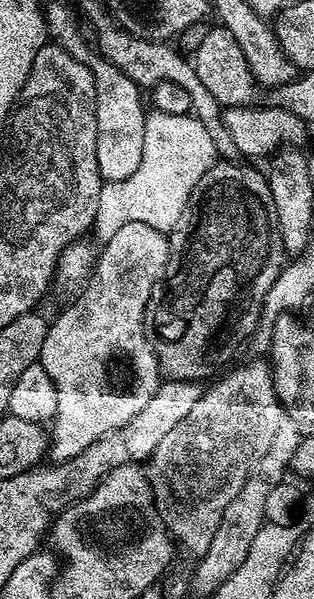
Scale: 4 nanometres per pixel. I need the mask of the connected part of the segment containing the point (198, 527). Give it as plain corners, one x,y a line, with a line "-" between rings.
250,361
254,362
239,370
231,369
219,377
213,383
215,386
207,389
196,402
196,408
192,408
192,412
188,412
188,416
184,416
184,420
180,420
180,424
176,424
176,428
156,444
156,452
150,454
144,466
154,492
156,510
168,533
181,549
183,547
198,558
206,554
224,510
240,494
250,474
259,469
258,461
269,452
270,445
278,436
278,429
282,424
284,426
284,411
274,391
271,363

